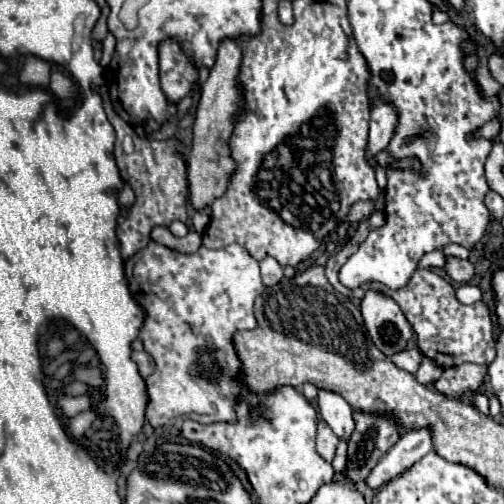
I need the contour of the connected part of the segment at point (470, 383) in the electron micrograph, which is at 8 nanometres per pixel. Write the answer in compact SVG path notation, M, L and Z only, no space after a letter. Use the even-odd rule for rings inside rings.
M462 363L454 367L446 367L438 381L434 381L434 389L446 397L462 397L466 393L478 391L484 381L486 365Z

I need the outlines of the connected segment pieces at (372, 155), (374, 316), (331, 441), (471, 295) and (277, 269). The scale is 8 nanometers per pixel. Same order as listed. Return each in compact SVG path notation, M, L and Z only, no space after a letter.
M376 99L370 111L370 137L368 137L368 147L366 147L366 161L376 169L376 180L382 190L387 185L387 177L385 170L376 163L376 155L388 147L394 125L396 125L396 109Z
M368 289L362 297L360 311L374 345L384 355L390 357L392 353L406 347L412 337L412 327L406 321L404 311L392 297L382 291Z
M318 421L316 449L318 449L320 457L324 461L332 461L334 459L334 453L336 453L336 445L338 445L336 433L332 433L332 429L328 429L328 425L324 425L324 421Z
M464 283L464 285L458 285L458 287L456 287L456 299L458 299L460 303L464 303L464 305L472 305L472 303L476 303L480 297L482 297L482 293L480 293L480 289L478 289L476 285Z
M266 257L264 261L260 261L260 271L262 271L262 281L266 287L276 285L284 277L284 269L274 257Z

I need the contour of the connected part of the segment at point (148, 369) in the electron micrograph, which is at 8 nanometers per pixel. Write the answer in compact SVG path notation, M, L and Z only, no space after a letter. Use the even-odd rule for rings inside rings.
M140 351L140 353L132 353L132 361L138 365L138 371L140 371L140 375L142 375L142 379L148 379L150 375L152 375L152 371L154 371L154 361L152 361L152 357L148 355L148 353L144 353L144 351Z

